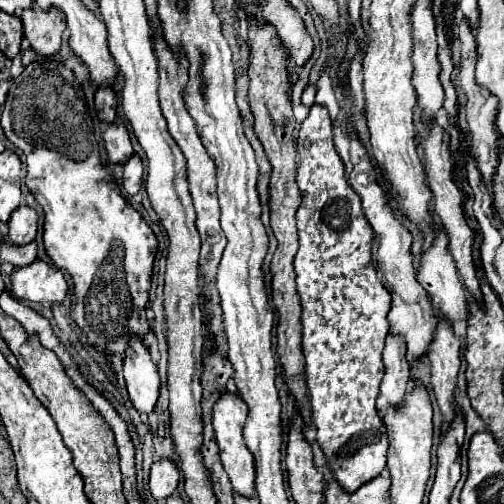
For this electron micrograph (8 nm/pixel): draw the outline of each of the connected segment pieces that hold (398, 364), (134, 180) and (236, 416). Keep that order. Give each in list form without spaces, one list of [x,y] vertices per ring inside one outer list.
[[[388,335],[382,357],[384,357],[386,373],[380,385],[380,393],[388,399],[392,407],[400,407],[410,383],[410,365],[406,361],[404,343],[398,337]]]
[[[132,155],[124,165],[124,189],[130,195],[136,195],[144,183],[144,163],[138,155]]]
[[[224,393],[218,403],[214,405],[214,417],[212,417],[212,425],[216,431],[216,441],[220,447],[220,459],[224,465],[224,471],[228,473],[232,487],[238,495],[242,497],[254,497],[256,489],[254,489],[254,479],[256,479],[256,471],[254,471],[254,455],[252,451],[248,451],[246,447],[246,439],[244,439],[244,423],[246,423],[246,415],[248,415],[248,407],[246,403],[238,397],[238,395],[228,395]]]

